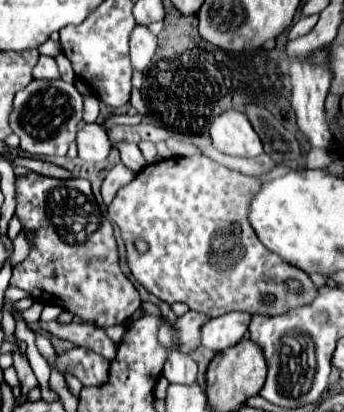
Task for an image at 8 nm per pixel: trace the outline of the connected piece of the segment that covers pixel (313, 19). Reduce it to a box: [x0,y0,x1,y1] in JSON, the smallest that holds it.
[289,16,319,40]

